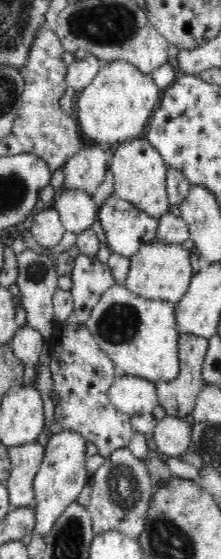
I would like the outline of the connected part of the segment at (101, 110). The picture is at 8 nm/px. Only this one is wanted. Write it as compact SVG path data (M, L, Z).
M112 61L100 67L91 83L80 90L76 100L76 118L82 133L99 143L123 143L141 138L153 110L158 106L162 90L151 75L142 74L126 61Z

